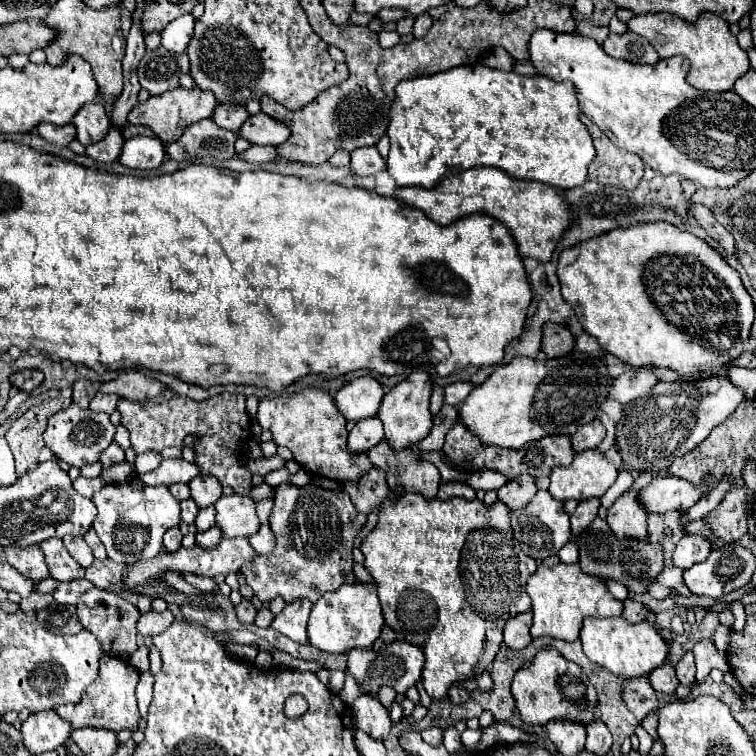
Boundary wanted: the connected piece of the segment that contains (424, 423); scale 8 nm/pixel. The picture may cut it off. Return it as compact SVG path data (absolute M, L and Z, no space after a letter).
M424 370L412 372L384 396L378 418L384 424L384 434L390 442L390 446L394 446L394 448L412 446L412 444L418 444L422 438L426 438L426 434L430 434L430 430L432 430L430 396L432 396L432 382L430 382L430 374Z

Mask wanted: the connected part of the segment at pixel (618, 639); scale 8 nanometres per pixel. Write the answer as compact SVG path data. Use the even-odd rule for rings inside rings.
M622 616L616 618L586 618L580 630L580 642L584 654L598 666L606 668L614 676L638 678L646 676L654 668L662 666L668 656L666 640L656 632L656 628L644 620L638 624L628 624Z

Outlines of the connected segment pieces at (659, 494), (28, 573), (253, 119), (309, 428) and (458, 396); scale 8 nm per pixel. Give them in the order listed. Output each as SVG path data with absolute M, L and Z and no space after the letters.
M710 474L702 476L698 488L692 488L692 482L676 476L654 480L648 488L640 490L640 502L648 512L668 512L680 508L692 508L698 500L702 500L710 488L714 486L714 478Z
M36 544L28 546L28 548L8 546L4 550L4 554L6 554L6 562L12 568L16 568L22 576L32 578L32 580L44 580L48 576L44 554L42 554L42 550Z
M264 112L250 116L238 132L240 138L248 140L250 144L282 144L288 136L290 130L286 130L286 126L282 126L282 122L276 122L274 118L268 118Z
M304 388L296 394L262 398L258 404L258 424L262 430L272 432L272 440L278 446L286 446L294 460L308 472L318 478L348 478L354 480L366 472L366 454L356 454L348 450L346 438L346 418L338 412L334 398L322 388Z
M460 380L460 382L452 382L446 386L444 390L444 402L452 404L452 406L462 406L464 400L468 398L468 394L474 390L474 384L468 380Z

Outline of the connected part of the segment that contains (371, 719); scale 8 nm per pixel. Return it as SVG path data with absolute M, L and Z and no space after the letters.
M360 694L352 704L352 714L356 726L368 736L378 740L388 736L392 720L388 716L388 708L384 708L374 694Z

